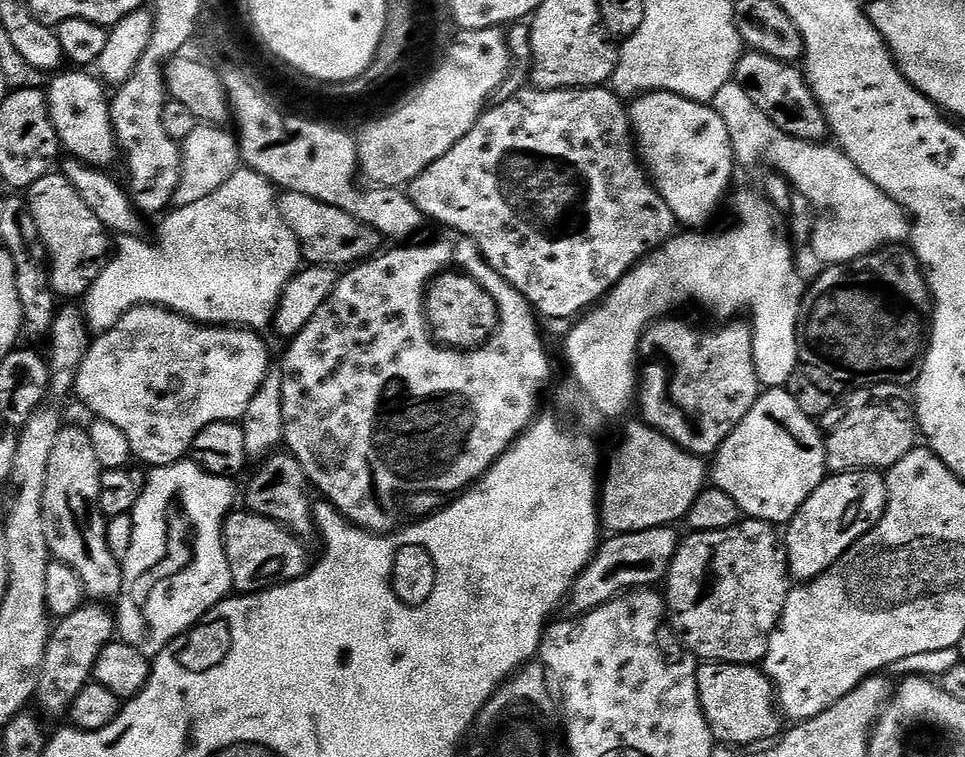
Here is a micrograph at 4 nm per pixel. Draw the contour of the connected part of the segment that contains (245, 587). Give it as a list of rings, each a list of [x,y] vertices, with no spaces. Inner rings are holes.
[[[251,510],[243,511],[233,511],[224,521],[224,549],[230,562],[232,586],[237,593],[265,592],[268,588],[294,582],[308,573],[308,552],[293,533],[270,518],[262,518]]]

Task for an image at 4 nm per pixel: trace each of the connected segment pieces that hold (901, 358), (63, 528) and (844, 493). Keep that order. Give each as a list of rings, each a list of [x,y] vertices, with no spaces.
[[[885,246],[880,249],[879,252],[872,252],[868,256],[862,256],[857,260],[851,260],[848,264],[833,264],[831,266],[825,267],[823,269],[824,273],[817,278],[816,281],[811,281],[810,287],[804,293],[804,299],[800,305],[800,318],[802,321],[802,356],[807,364],[814,366],[814,374],[819,374],[819,376],[832,376],[834,379],[839,381],[841,385],[852,384],[851,386],[867,386],[873,382],[891,382],[894,384],[899,384],[901,386],[908,386],[915,381],[916,377],[919,376],[922,366],[924,365],[924,353],[926,351],[926,333],[930,328],[930,293],[928,290],[928,281],[924,278],[924,273],[921,269],[919,260],[916,259],[915,255],[907,247],[904,246]]]
[[[61,428],[54,450],[50,450],[50,467],[46,470],[46,490],[42,494],[42,518],[46,526],[46,542],[50,546],[53,557],[62,561],[78,574],[85,593],[93,601],[109,602],[119,597],[124,588],[124,570],[122,562],[110,554],[110,546],[106,542],[108,525],[102,509],[100,509],[100,463],[98,453],[94,451],[94,442],[90,438],[88,428]]]
[[[857,470],[829,475],[806,498],[798,514],[786,525],[782,539],[788,551],[791,579],[807,582],[837,564],[862,537],[882,518],[888,505],[888,481],[879,471]]]

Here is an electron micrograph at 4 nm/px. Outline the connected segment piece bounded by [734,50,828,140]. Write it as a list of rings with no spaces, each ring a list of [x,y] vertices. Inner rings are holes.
[[[745,51],[736,63],[735,83],[750,94],[750,102],[762,110],[787,136],[795,136],[798,140],[808,140],[808,128],[827,129],[828,120],[824,111],[816,101],[816,95],[808,87],[808,81],[799,67],[792,64],[783,64],[765,52]]]

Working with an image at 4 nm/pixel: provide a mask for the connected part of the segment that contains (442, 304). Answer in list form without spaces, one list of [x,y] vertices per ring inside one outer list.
[[[454,270],[436,276],[425,293],[425,312],[429,333],[436,342],[454,350],[474,350],[481,347],[496,331],[499,324],[497,299],[475,277]]]

